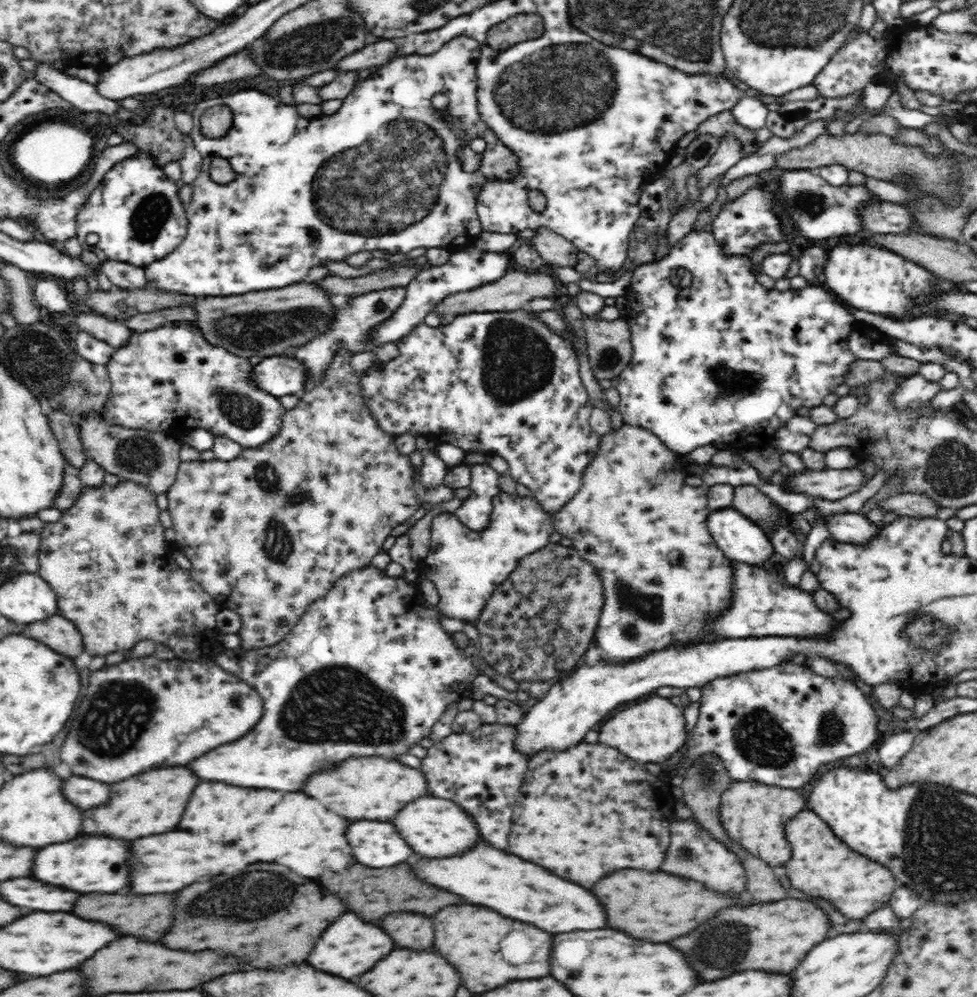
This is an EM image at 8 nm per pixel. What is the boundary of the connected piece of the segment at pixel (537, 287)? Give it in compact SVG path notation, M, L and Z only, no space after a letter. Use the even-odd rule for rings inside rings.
M514 271L504 274L498 280L482 284L482 286L478 286L474 290L462 290L462 292L446 295L446 298L442 298L442 301L433 309L433 312L439 318L444 318L446 316L474 314L482 311L519 311L530 300L534 301L534 298L553 298L558 294L559 290L559 282L548 271L543 273L538 271L536 274L533 274L532 271L529 271L529 273Z

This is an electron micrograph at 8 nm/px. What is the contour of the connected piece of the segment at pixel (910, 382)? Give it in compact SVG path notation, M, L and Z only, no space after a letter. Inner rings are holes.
M920 374L904 378L893 394L893 403L902 409L914 410L929 403L938 392L942 391L940 382L925 380Z

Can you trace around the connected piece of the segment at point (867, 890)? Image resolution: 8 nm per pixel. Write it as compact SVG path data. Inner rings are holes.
M804 810L796 814L786 824L786 838L792 846L792 858L786 864L786 874L794 888L830 900L846 918L864 918L888 905L894 892L894 878L890 878L890 870L886 866L878 866L878 862L870 862L862 858L862 854L850 854L830 830L818 814Z

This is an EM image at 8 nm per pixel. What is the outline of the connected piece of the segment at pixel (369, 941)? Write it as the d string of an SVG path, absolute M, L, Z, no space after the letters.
M354 912L340 914L340 918L332 926L328 926L320 940L316 942L308 958L308 964L342 978L352 978L354 974L362 974L362 970L370 970L370 966L374 966L378 958L386 958L386 954L394 950L394 946L390 946L390 938L386 938L386 934L378 930L378 926L364 922L358 916L361 915Z

